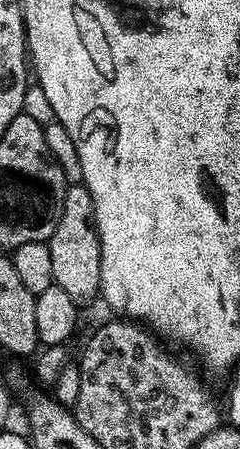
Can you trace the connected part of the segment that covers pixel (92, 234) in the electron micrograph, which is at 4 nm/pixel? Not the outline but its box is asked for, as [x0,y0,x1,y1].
[49,184,102,308]

